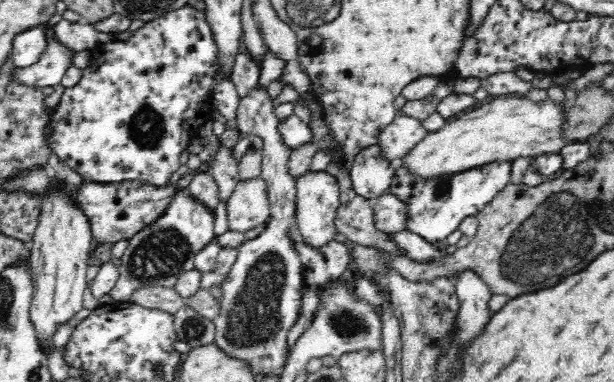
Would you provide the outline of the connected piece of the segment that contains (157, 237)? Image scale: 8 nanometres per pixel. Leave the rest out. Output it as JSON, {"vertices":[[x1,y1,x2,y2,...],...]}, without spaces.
{"vertices":[[187,190,175,191,175,193,171,195,170,202,164,207,164,210,153,221,147,223,145,227,136,231,127,239,127,248,123,255,119,257,121,263,119,263,117,281,109,291,114,301,127,301,132,293,144,287,165,286,172,288,182,273,191,271,194,268,195,254,216,238,215,231,213,230,215,219,217,219,215,209,207,206,203,200,195,198,195,196]]}

